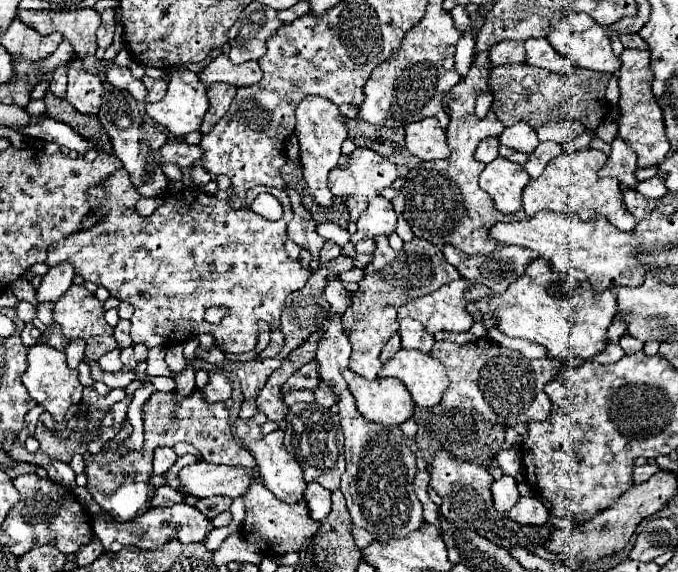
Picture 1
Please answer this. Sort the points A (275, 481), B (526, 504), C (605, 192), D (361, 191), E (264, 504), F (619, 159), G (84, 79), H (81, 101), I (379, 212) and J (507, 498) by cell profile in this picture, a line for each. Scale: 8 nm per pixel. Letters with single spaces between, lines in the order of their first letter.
A
B
C
D
E
F
G H
I
J

